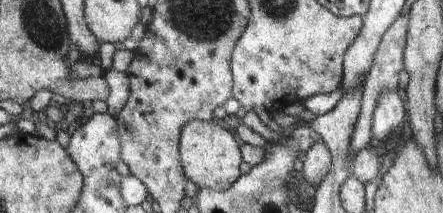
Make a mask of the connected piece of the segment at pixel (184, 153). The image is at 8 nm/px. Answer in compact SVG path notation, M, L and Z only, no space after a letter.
M214 121L187 122L179 133L179 155L186 178L199 189L227 191L240 178L243 160L239 139L233 130L220 127Z

